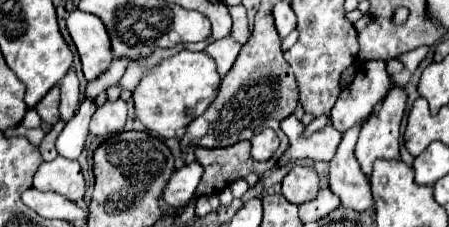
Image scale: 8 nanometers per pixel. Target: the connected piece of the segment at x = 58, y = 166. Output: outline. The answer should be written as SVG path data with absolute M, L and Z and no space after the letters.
M63 156L43 162L33 178L33 186L43 192L57 192L71 202L79 202L85 196L85 178L79 162Z

